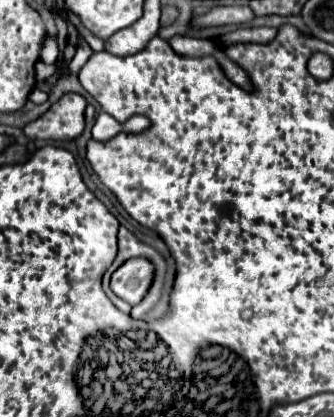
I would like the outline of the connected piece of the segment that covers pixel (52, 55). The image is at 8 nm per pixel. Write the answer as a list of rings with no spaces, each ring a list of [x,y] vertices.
[[[47,37],[45,43],[43,43],[43,49],[41,49],[41,61],[46,64],[53,64],[59,58],[59,47],[57,47],[57,41],[53,37]]]

